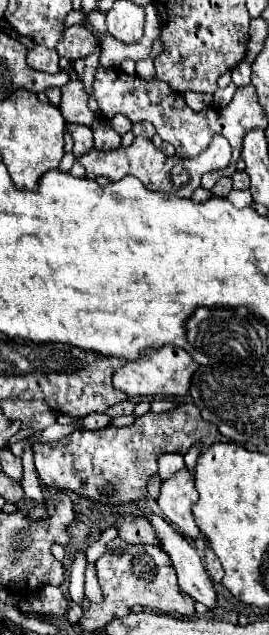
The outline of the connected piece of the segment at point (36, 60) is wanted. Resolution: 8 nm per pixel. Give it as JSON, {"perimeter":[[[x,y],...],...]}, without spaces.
{"perimeter":[[[35,45],[27,53],[27,63],[29,63],[29,67],[33,67],[37,71],[45,71],[45,73],[57,73],[59,71],[59,55],[55,49]]]}

